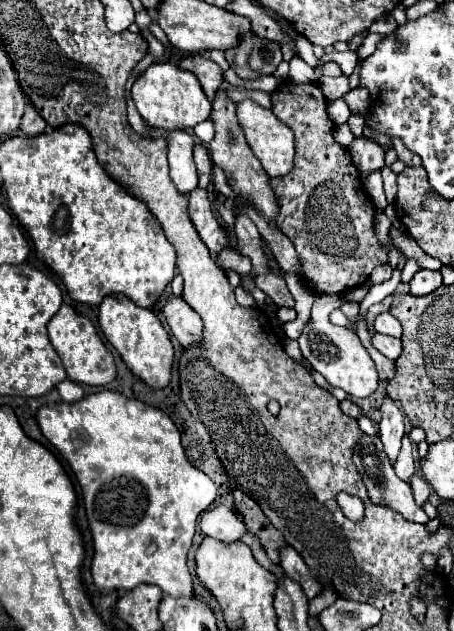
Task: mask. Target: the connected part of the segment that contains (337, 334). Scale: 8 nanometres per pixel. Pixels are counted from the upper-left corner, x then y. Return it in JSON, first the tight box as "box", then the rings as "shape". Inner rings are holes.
{"box":[297,293,379,397],"shape":[[[325,293],[315,295],[311,321],[305,325],[305,329],[297,341],[299,341],[301,353],[305,355],[305,359],[333,387],[343,389],[351,397],[369,397],[377,389],[377,383],[379,383],[373,359],[369,357],[365,347],[361,345],[357,333],[353,333],[351,329],[345,329],[345,327],[337,327],[329,321],[329,313],[339,309],[343,303],[345,303],[343,295],[325,295]]]}

